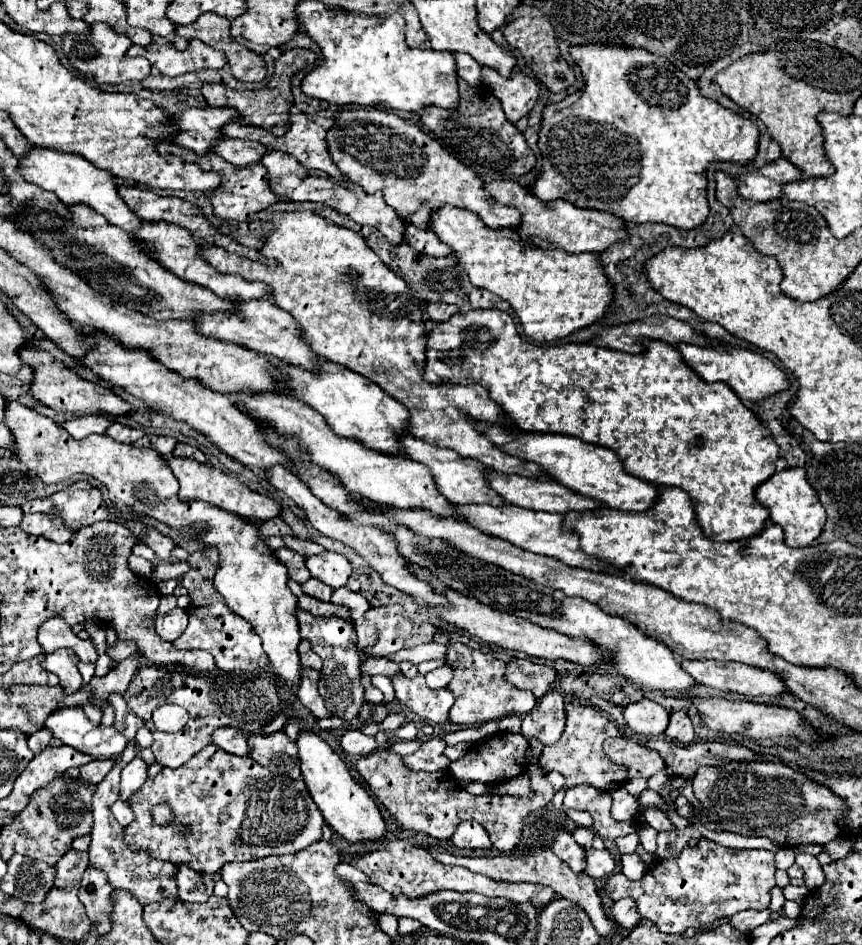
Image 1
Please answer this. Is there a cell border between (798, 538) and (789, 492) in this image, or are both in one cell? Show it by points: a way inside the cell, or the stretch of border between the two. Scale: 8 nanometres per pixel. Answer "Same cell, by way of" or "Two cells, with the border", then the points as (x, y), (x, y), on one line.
Same cell, by way of (800, 522)

